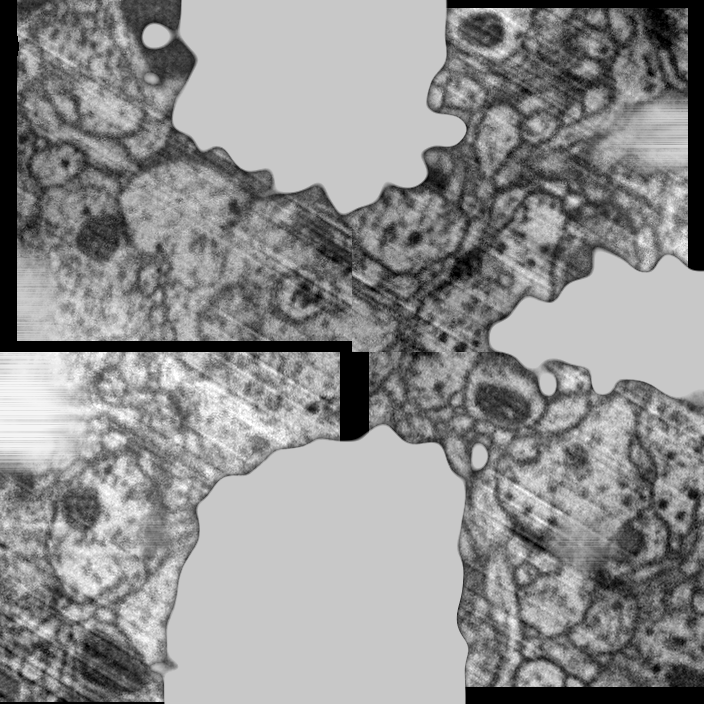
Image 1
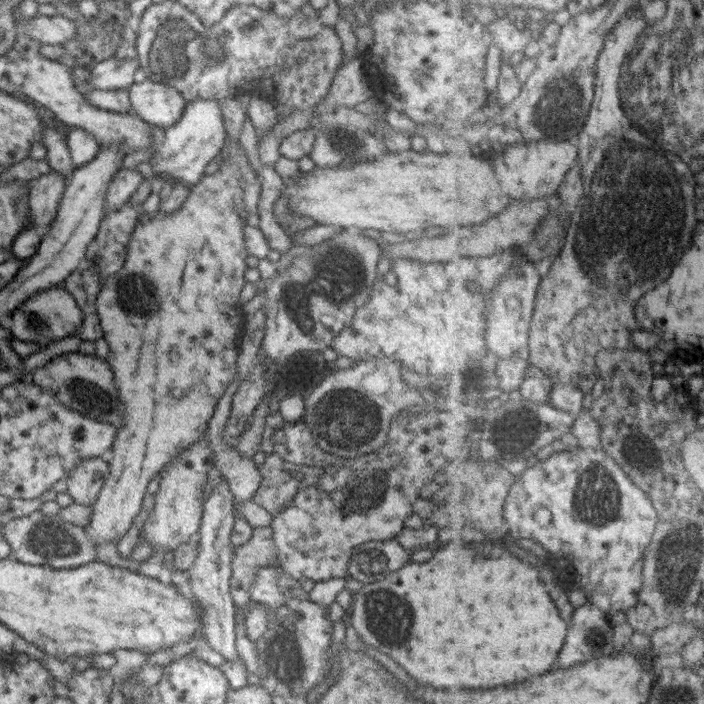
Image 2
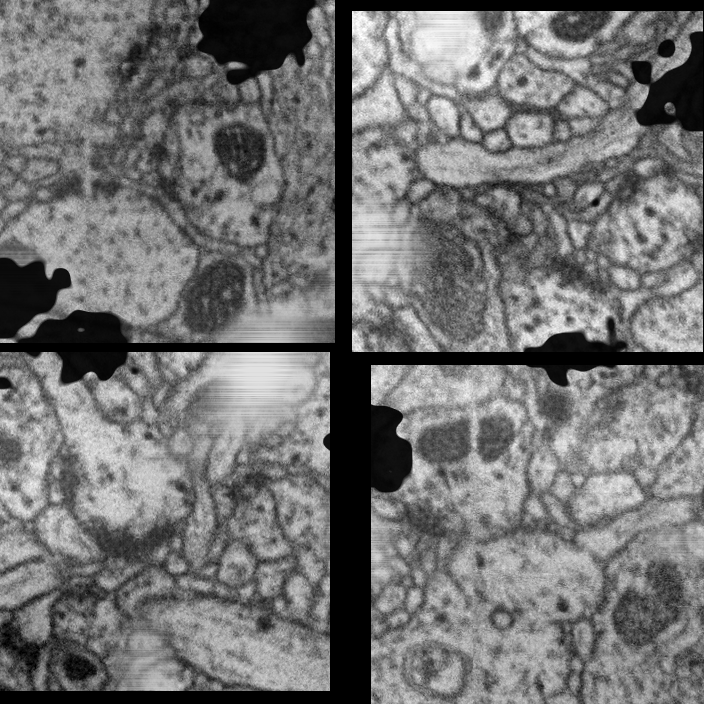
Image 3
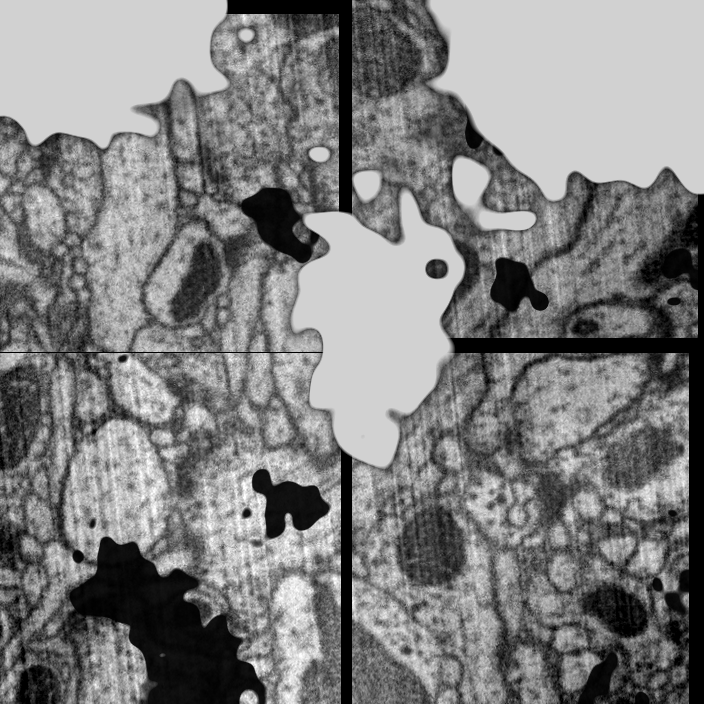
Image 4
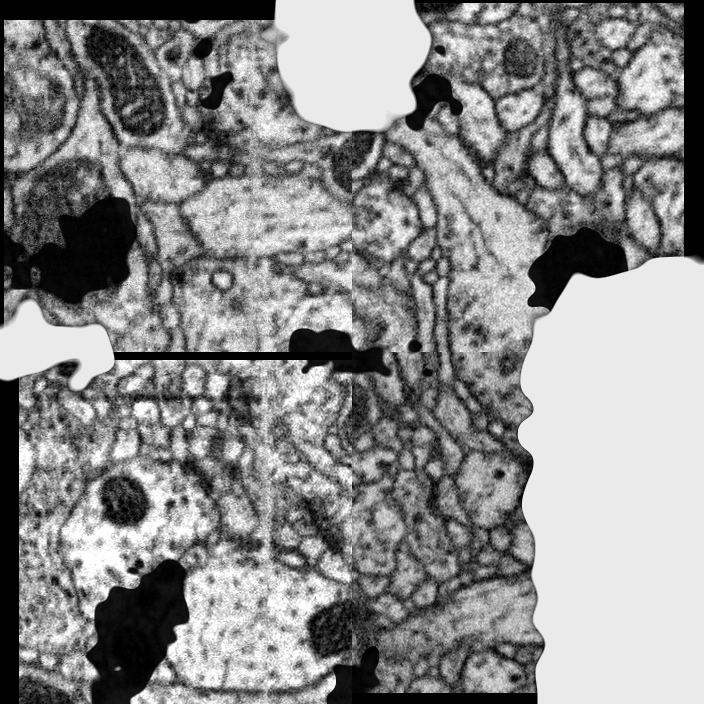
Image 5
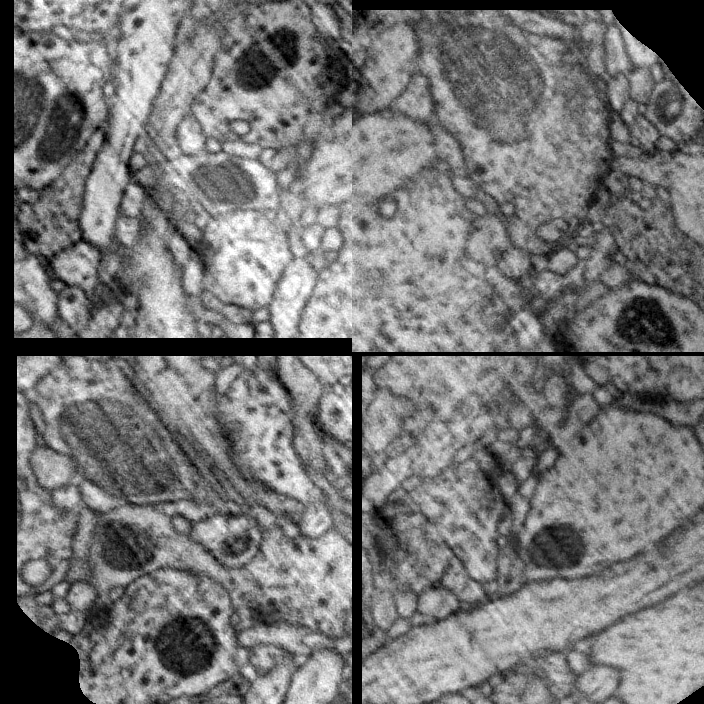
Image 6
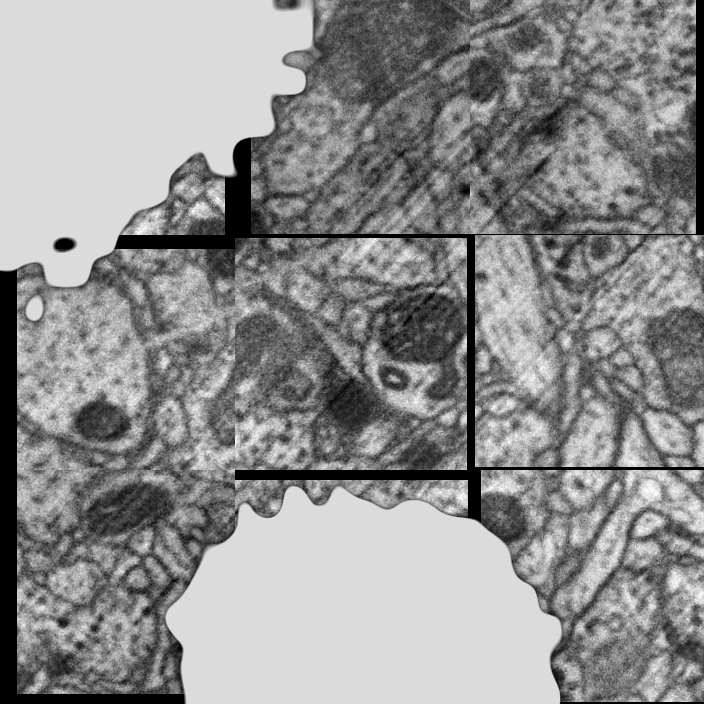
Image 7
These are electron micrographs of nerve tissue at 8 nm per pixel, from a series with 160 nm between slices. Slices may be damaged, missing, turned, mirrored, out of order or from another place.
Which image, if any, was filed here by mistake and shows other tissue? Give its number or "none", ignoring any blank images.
4

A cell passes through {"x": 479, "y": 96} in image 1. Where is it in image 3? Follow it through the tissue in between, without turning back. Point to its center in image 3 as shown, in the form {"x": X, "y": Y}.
{"x": 581, "y": 101}

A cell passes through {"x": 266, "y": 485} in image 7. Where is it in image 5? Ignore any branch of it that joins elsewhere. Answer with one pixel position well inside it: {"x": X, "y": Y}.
{"x": 427, "y": 540}

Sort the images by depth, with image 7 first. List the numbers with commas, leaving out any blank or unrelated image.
7, 2, 5, 6, 3, 1

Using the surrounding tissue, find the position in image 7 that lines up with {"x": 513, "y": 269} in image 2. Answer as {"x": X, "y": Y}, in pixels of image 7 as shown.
{"x": 382, "y": 171}

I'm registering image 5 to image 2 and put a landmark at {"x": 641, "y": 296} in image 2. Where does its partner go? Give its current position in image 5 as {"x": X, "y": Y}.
{"x": 66, "y": 315}

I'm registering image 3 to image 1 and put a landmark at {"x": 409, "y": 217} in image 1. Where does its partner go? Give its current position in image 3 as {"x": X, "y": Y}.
{"x": 629, "y": 221}

